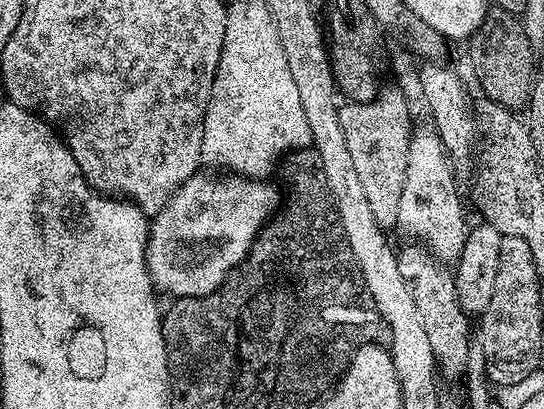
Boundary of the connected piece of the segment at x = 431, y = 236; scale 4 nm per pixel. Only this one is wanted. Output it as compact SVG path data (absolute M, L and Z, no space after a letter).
M430 126L412 130L409 141L409 157L405 165L405 185L401 185L398 230L412 235L412 240L426 247L436 259L451 265L463 252L469 230L463 221L463 205L455 188L453 160L439 132Z

